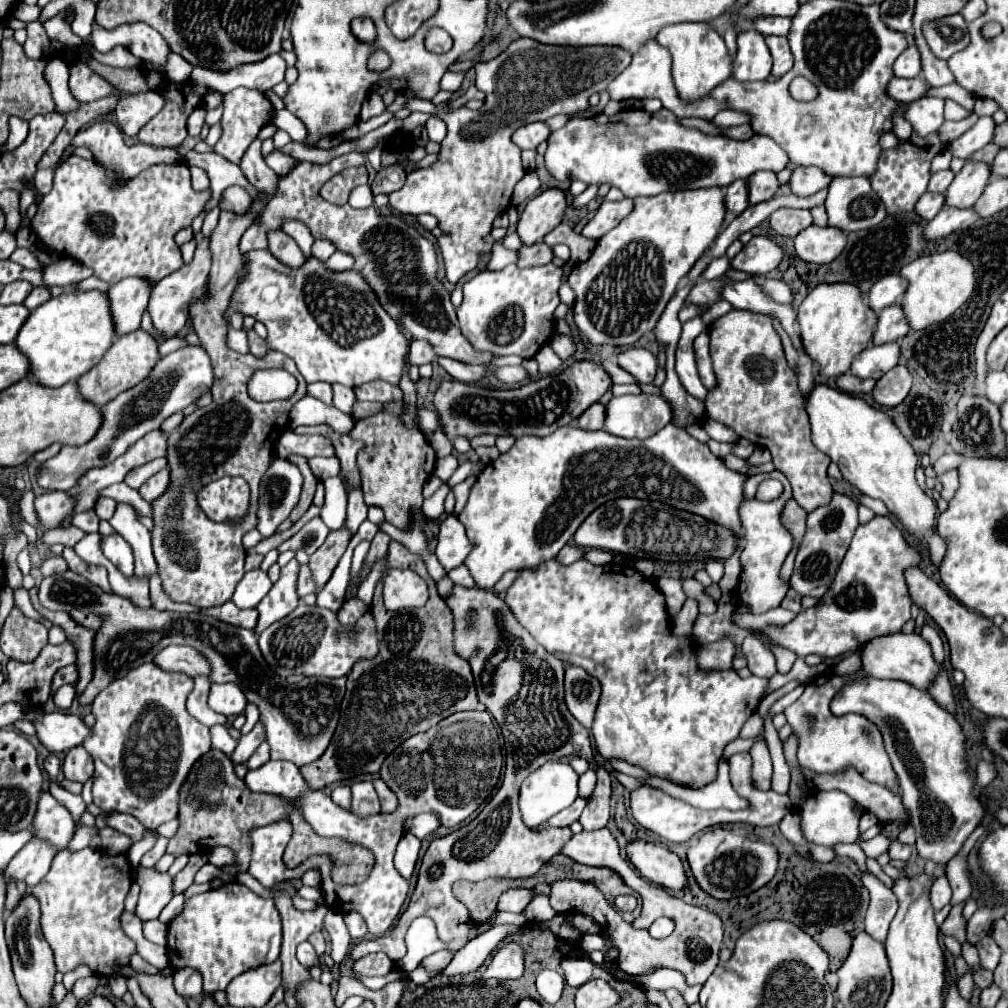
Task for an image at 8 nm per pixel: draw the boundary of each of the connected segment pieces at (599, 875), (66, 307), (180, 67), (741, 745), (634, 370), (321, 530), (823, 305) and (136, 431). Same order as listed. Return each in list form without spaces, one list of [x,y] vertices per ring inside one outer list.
[[[577,863],[577,879],[599,883],[599,889],[603,889],[607,901],[613,901],[617,895],[635,895],[639,899],[639,893],[627,887],[625,881],[619,877],[619,873],[607,867],[587,867],[587,865]]]
[[[73,291],[51,297],[37,307],[25,321],[15,345],[29,357],[29,377],[47,385],[61,387],[93,369],[117,339],[111,303],[103,291]]]
[[[171,53],[167,65],[165,65],[163,69],[157,69],[157,71],[163,71],[171,81],[177,81],[177,83],[191,83],[193,65],[191,65],[187,59],[183,59],[181,55]]]
[[[738,737],[735,740],[731,741],[729,744],[727,744],[723,751],[723,756],[728,759],[736,753],[748,752],[756,740],[757,737],[753,739],[743,739]]]
[[[629,349],[619,355],[619,365],[629,371],[639,383],[653,383],[657,371],[657,357],[647,349]]]
[[[315,517],[315,519],[311,519],[307,525],[303,525],[303,529],[301,529],[293,539],[285,541],[277,551],[283,553],[283,551],[303,549],[303,551],[307,551],[307,553],[315,553],[315,551],[323,545],[327,533],[329,533],[329,529],[327,529],[327,525],[321,521],[321,517]]]
[[[821,283],[817,285],[799,307],[799,325],[805,353],[819,363],[821,375],[837,377],[849,371],[857,353],[861,353],[873,339],[877,315],[865,305],[861,291],[851,283]]]
[[[185,347],[175,353],[169,353],[155,365],[151,371],[151,377],[135,385],[133,389],[117,395],[113,401],[103,405],[103,427],[99,433],[81,447],[63,447],[55,457],[45,461],[39,471],[39,485],[43,489],[59,489],[65,491],[75,485],[77,477],[83,475],[83,471],[91,467],[103,467],[115,457],[123,455],[129,445],[133,445],[139,437],[143,437],[149,431],[159,429],[159,425],[173,413],[185,409],[191,405],[201,393],[209,391],[213,385],[213,371],[211,361],[203,347]]]

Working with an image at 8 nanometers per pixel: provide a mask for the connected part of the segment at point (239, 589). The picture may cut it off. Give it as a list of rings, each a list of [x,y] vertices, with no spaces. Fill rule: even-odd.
[[[261,569],[247,571],[247,573],[243,575],[243,579],[237,583],[231,601],[233,601],[239,609],[257,607],[257,603],[269,593],[271,585],[273,585],[273,583],[269,581],[267,573],[263,573]]]

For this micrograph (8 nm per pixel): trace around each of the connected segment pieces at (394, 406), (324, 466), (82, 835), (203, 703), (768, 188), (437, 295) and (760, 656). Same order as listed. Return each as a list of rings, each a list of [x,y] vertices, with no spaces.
[[[391,401],[383,405],[383,411],[355,421],[355,427],[351,429],[349,435],[351,439],[363,441],[363,447],[357,453],[357,465],[361,471],[361,489],[365,495],[365,503],[379,505],[385,511],[385,519],[397,529],[407,529],[411,525],[413,513],[419,511],[427,547],[435,549],[439,535],[439,521],[429,519],[421,511],[423,507],[421,489],[427,477],[433,475],[437,457],[427,437],[421,431],[409,429],[403,423],[403,411],[405,411],[405,401]]]
[[[311,457],[309,467],[319,481],[339,475],[339,459],[337,457]]]
[[[81,825],[77,831],[75,831],[75,839],[71,839],[71,845],[69,845],[69,851],[79,851],[83,847],[89,847],[91,839],[99,833],[97,827],[89,827],[89,825]]]
[[[195,677],[195,687],[187,699],[187,709],[189,713],[203,725],[207,727],[213,727],[213,725],[227,725],[229,719],[211,711],[207,707],[207,693],[209,693],[209,677]]]
[[[757,171],[747,177],[747,191],[749,191],[749,205],[761,203],[771,199],[779,189],[777,177],[773,171]]]
[[[347,153],[325,165],[299,163],[289,175],[279,179],[275,195],[269,199],[267,207],[261,211],[259,221],[255,221],[241,237],[241,253],[251,249],[269,249],[267,233],[279,231],[287,219],[301,221],[311,229],[315,239],[331,241],[337,251],[355,257],[353,271],[359,271],[367,285],[375,291],[383,309],[391,319],[407,329],[413,339],[427,341],[433,351],[441,357],[449,357],[469,365],[487,365],[489,353],[475,353],[465,337],[461,337],[455,309],[451,305],[451,295],[437,277],[439,255],[433,239],[425,237],[415,225],[407,223],[401,215],[389,213],[381,215],[375,207],[353,209],[349,205],[331,205],[319,195],[325,181],[347,167],[367,167],[363,153]]]
[[[745,639],[741,645],[743,657],[747,659],[747,667],[755,677],[773,677],[777,673],[775,655],[759,641],[759,639]]]

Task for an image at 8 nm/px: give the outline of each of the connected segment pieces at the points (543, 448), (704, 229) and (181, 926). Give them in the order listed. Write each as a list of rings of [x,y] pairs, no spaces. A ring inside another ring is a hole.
[[[565,425],[547,437],[525,435],[515,441],[515,445],[489,463],[475,485],[471,487],[469,499],[463,511],[457,515],[467,529],[467,537],[473,545],[465,559],[465,565],[481,589],[493,589],[493,585],[503,577],[505,571],[529,569],[551,561],[573,537],[583,519],[601,503],[617,497],[639,497],[661,501],[675,509],[683,509],[701,515],[709,521],[723,525],[735,537],[735,551],[725,559],[725,573],[719,581],[723,595],[735,591],[739,577],[739,555],[745,547],[745,531],[739,517],[739,507],[745,501],[745,481],[749,475],[727,469],[719,457],[715,457],[705,443],[693,439],[685,429],[675,429],[675,425],[665,425],[659,433],[649,439],[623,439],[607,431],[585,431],[577,425]]]
[[[719,187],[637,197],[633,211],[623,219],[623,223],[601,237],[591,257],[575,265],[569,275],[569,285],[575,291],[573,321],[583,339],[589,345],[633,345],[641,335],[651,331],[683,277],[703,255],[707,245],[715,241],[723,217],[723,191]]]
[[[237,881],[187,899],[183,913],[171,921],[167,935],[171,967],[193,967],[201,971],[207,995],[225,991],[239,973],[275,961],[281,943],[282,920],[274,902],[249,891]]]

